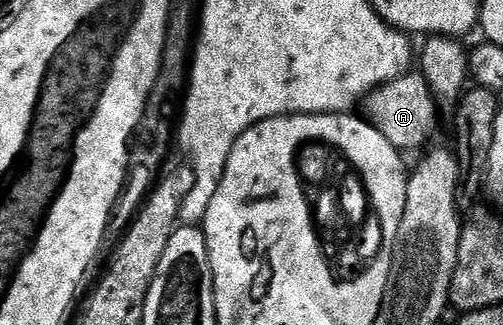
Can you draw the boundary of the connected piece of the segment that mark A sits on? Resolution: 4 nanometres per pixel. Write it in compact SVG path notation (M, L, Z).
M412 70L407 75L391 80L375 89L370 96L366 97L367 104L366 119L400 153L415 152L418 148L426 149L431 139L435 136L435 131L439 128L439 112L441 105L436 100L429 82L423 77L422 71Z

